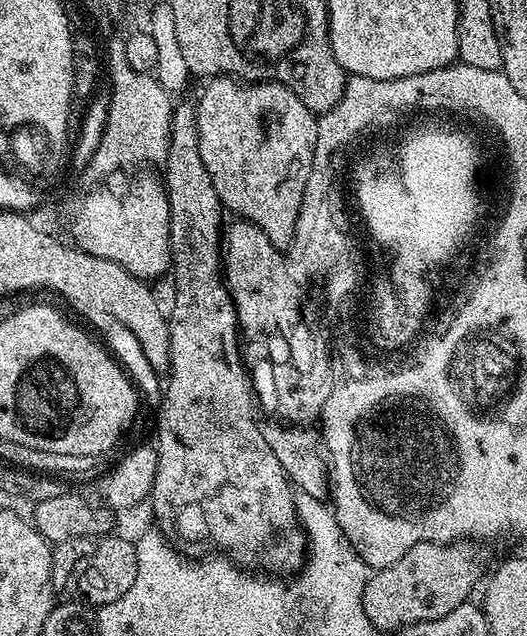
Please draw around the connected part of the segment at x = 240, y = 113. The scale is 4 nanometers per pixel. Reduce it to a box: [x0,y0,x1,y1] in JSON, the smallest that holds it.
[196,74,318,250]

